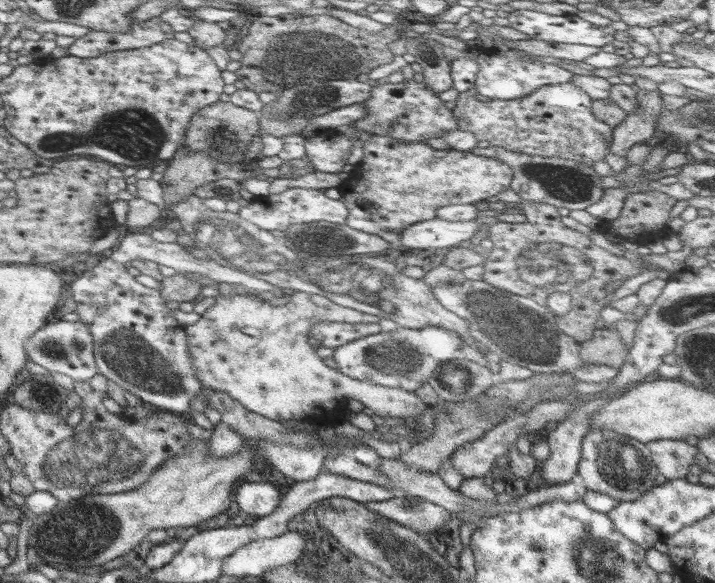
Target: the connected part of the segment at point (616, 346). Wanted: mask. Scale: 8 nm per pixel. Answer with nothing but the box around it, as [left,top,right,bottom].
[579,325,628,370]

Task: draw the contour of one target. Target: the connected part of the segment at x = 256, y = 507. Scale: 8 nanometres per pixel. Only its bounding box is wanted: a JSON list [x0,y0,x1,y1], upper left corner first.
[235,482,281,518]

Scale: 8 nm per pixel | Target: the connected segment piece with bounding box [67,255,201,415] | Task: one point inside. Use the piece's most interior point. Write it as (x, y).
(138, 346)

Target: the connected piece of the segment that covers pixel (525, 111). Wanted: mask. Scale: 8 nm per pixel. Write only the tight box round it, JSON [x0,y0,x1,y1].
[452,82,612,166]

